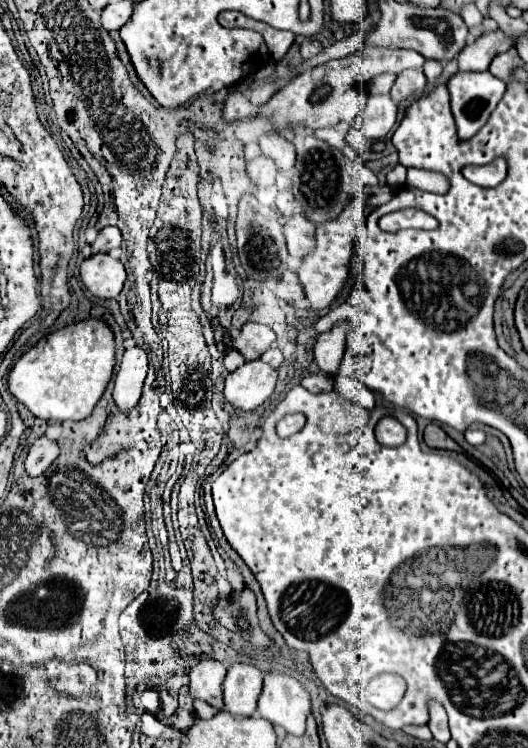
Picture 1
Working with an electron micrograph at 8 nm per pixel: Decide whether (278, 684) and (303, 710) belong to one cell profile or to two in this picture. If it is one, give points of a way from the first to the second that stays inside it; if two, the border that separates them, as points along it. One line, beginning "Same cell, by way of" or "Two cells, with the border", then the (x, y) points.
Same cell, by way of (284, 705)

